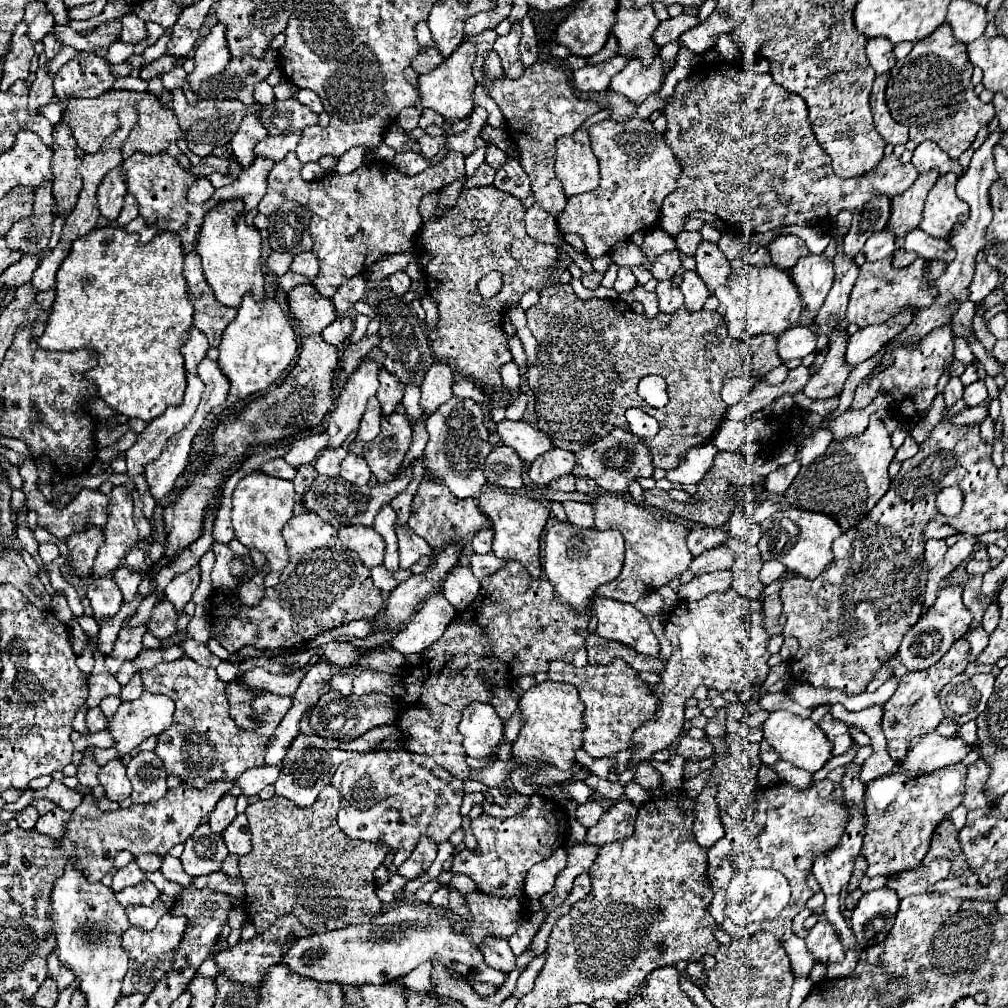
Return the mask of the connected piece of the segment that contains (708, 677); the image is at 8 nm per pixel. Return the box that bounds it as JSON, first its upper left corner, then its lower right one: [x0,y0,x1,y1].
[620,589,770,783]

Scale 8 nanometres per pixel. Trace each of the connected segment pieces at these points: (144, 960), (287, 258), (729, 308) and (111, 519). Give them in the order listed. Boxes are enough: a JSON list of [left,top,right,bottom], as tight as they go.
[[122,913,186,995],[266,253,292,275],[714,265,802,339],[94,483,138,575]]

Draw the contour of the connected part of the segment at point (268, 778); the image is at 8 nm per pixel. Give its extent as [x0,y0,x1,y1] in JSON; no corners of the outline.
[236,765,280,795]

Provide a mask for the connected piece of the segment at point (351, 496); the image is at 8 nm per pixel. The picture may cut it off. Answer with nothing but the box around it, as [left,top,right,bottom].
[300,467,412,529]

